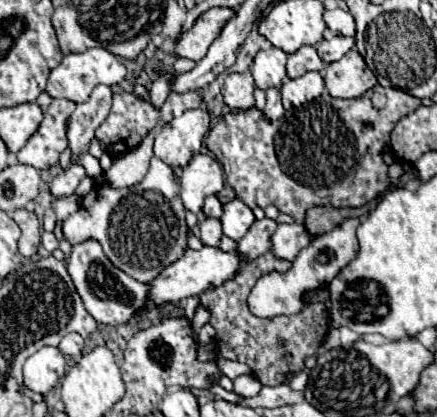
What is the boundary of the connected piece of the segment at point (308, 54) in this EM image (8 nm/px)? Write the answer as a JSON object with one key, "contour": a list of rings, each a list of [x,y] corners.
{"contour":[[[305,45],[299,51],[289,55],[287,75],[293,79],[293,77],[301,77],[303,73],[309,73],[309,71],[321,71],[323,67],[325,67],[325,63],[321,61],[317,49],[313,45]]]}

